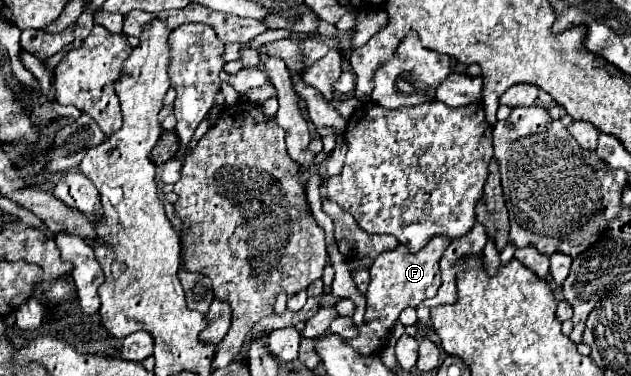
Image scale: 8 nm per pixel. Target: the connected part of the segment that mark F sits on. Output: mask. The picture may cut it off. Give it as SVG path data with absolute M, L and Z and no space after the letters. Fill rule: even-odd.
M432 237L426 247L418 253L410 253L406 245L398 243L394 249L380 253L370 267L370 285L366 291L366 325L360 327L360 335L354 341L354 349L362 355L374 355L384 347L384 341L398 319L400 311L406 307L420 305L426 297L434 297L440 285L440 257L450 245L450 237Z

